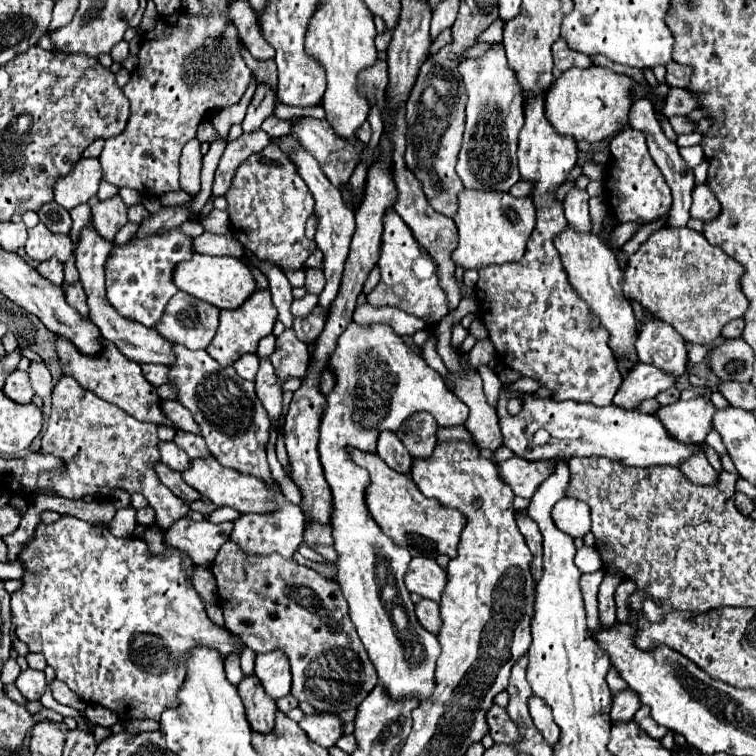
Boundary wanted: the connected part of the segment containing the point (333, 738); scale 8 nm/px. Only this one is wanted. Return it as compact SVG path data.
M313 713L313 715L305 715L299 721L299 727L307 733L307 737L311 741L315 741L317 745L329 749L335 747L337 739L343 735L343 721L339 715L335 713Z

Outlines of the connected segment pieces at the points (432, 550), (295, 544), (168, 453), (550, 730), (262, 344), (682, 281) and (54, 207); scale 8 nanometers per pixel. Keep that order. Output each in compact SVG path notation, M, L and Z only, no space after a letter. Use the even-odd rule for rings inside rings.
M353 449L351 459L359 467L369 471L371 485L367 489L367 507L385 535L389 535L397 545L411 551L413 557L419 555L431 559L435 559L437 555L447 555L451 559L455 557L459 535L467 525L467 517L463 517L463 513L447 509L439 501L421 495L421 491L417 489L409 475L393 471L391 467L387 467L387 463L383 463L383 459L379 459L379 455Z
M273 491L279 503L279 511L275 513L267 513L267 515L257 515L257 513L247 513L241 515L235 521L235 529L231 533L231 541L239 543L243 551L247 553L261 553L261 555L269 555L269 553L279 553L285 559L293 559L293 553L299 549L301 541L303 541L303 531L305 531L305 523L303 523L303 513L297 505L289 503L279 491Z
M161 441L161 443L159 443L159 451L161 451L161 461L163 461L169 469L173 469L173 471L183 473L183 471L187 471L187 467L191 465L189 455L187 455L183 449L179 449L175 443L165 443L165 441Z
M531 695L529 715L531 715L535 727L541 731L543 739L553 747L559 741L559 727L555 725L555 721L551 717L551 709L547 707L547 703L543 703L543 699L539 699L537 695Z
M267 335L259 341L259 349L257 349L257 355L261 359L267 359L271 353L275 351L275 335Z
M663 225L659 231L651 233L651 237L639 247L637 253L631 255L629 265L623 271L623 293L629 301L639 301L643 309L651 311L651 315L657 315L657 319L665 319L665 323L671 323L683 339L691 343L711 343L721 335L723 325L743 317L743 313L747 311L749 301L743 291L739 291L741 275L743 267L719 247L709 245L701 233L689 227Z
M55 201L51 203L45 203L41 209L39 209L39 219L49 227L49 231L53 233L63 233L67 235L69 229L71 229L71 217L69 217L69 211L65 211L61 205L57 205Z

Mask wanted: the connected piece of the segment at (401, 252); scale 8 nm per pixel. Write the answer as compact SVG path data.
M393 207L387 209L383 235L381 235L381 255L379 255L379 269L381 269L381 281L377 287L367 295L367 303L373 307L399 307L409 315L417 315L427 323L427 327L435 327L445 315L447 315L447 297L443 289L439 287L439 279L433 273L429 279L419 279L411 265L419 257L419 243L415 241L411 229L405 225L405 221L395 213Z

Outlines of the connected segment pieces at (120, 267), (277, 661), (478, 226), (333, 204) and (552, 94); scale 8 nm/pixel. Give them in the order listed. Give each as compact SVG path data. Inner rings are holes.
M179 227L165 229L143 239L129 239L123 247L111 249L105 263L105 285L109 303L127 319L139 321L147 327L155 327L161 319L167 301L177 293L173 283L173 269L181 261L193 257L193 237L185 235Z
M283 651L259 653L255 659L255 675L261 681L265 693L273 699L291 693L291 671Z
M471 191L459 193L459 209L453 217L459 231L459 247L453 261L463 269L477 269L489 263L511 263L525 255L525 243L535 229L535 203L531 197L513 197L501 191Z
M293 135L275 137L273 141L279 141L283 151L289 153L289 159L295 163L295 167L299 167L299 175L303 177L303 181L307 183L311 195L315 197L315 209L313 209L313 215L317 217L315 243L325 255L325 271L323 273L325 273L325 279L327 279L327 285L325 285L323 293L319 295L319 305L323 309L327 309L333 303L333 299L337 297L337 293L339 293L339 285L341 285L341 277L343 277L343 265L345 265L345 259L347 259L347 253L349 253L351 235L355 231L355 215L353 215L353 211L349 207L345 207L341 189L335 187L327 179L327 175L323 175L323 169L319 167L319 163L315 163L313 155L305 147L299 147L299 141Z
M591 65L587 69L567 69L551 85L551 91L547 91L547 95L545 95L545 115L547 115L547 119L551 121L551 125L555 127L557 133L573 135L577 141L597 143L597 141L605 141L607 137L619 133L627 125L629 109L639 99L639 95L647 97L647 91L635 79L631 79L627 75L621 75L621 73L615 73L613 69L597 67L597 65Z

